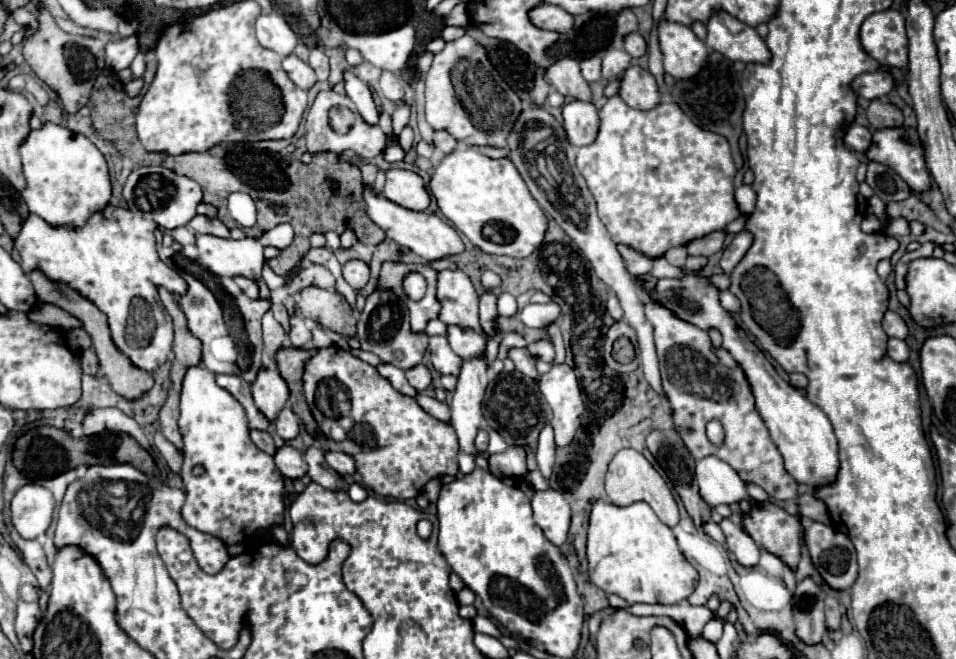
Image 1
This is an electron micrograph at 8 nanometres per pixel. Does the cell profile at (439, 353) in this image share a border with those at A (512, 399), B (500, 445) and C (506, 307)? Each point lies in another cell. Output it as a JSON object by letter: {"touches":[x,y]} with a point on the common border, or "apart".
{"A":"apart","B":"apart","C":"apart"}

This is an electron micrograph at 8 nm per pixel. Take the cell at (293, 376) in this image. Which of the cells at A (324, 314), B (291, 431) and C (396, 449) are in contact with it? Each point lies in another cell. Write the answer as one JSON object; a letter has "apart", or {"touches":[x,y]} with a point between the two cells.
{"A":"apart","B":{"touches":[295,413]},"C":{"touches":[305,399]}}

